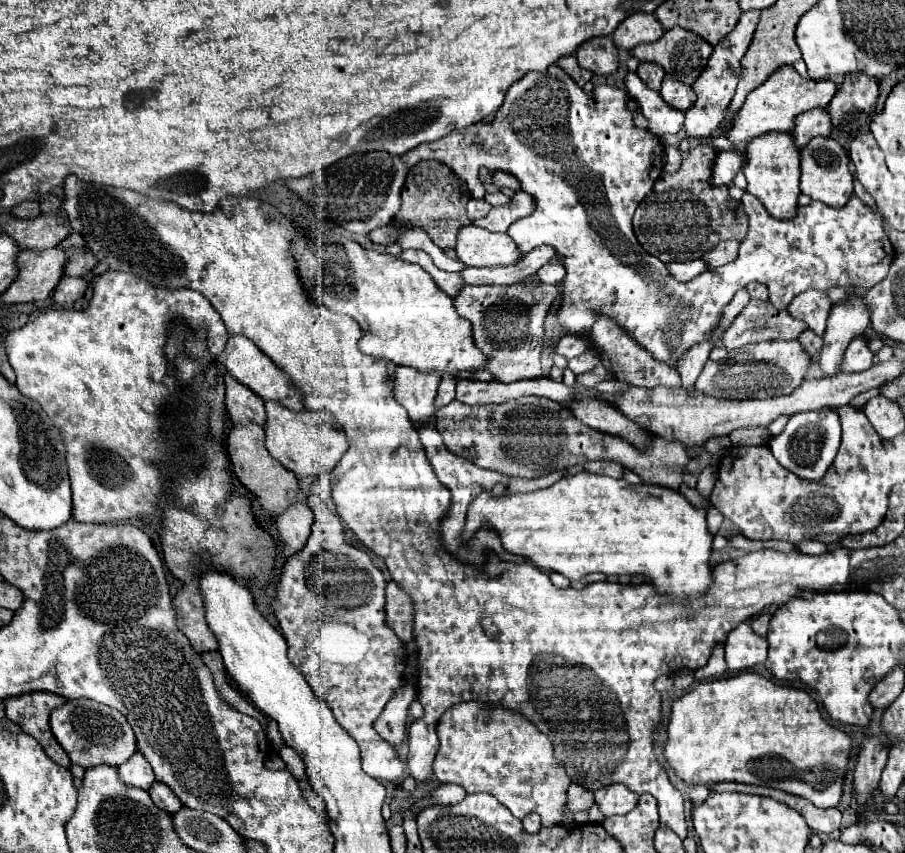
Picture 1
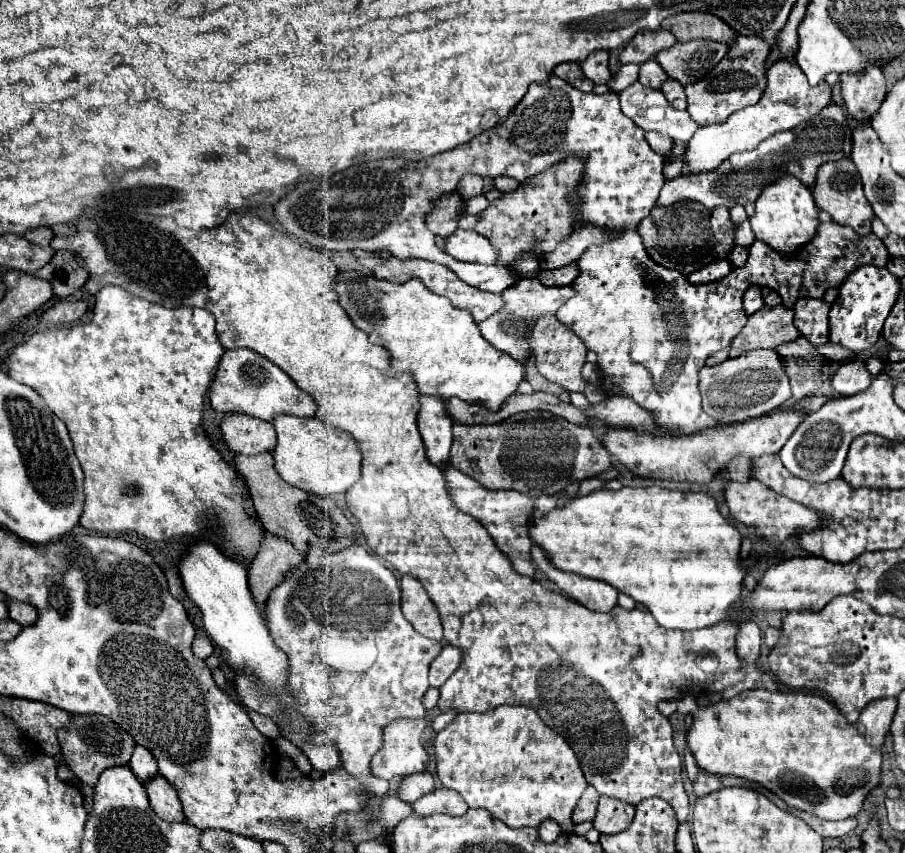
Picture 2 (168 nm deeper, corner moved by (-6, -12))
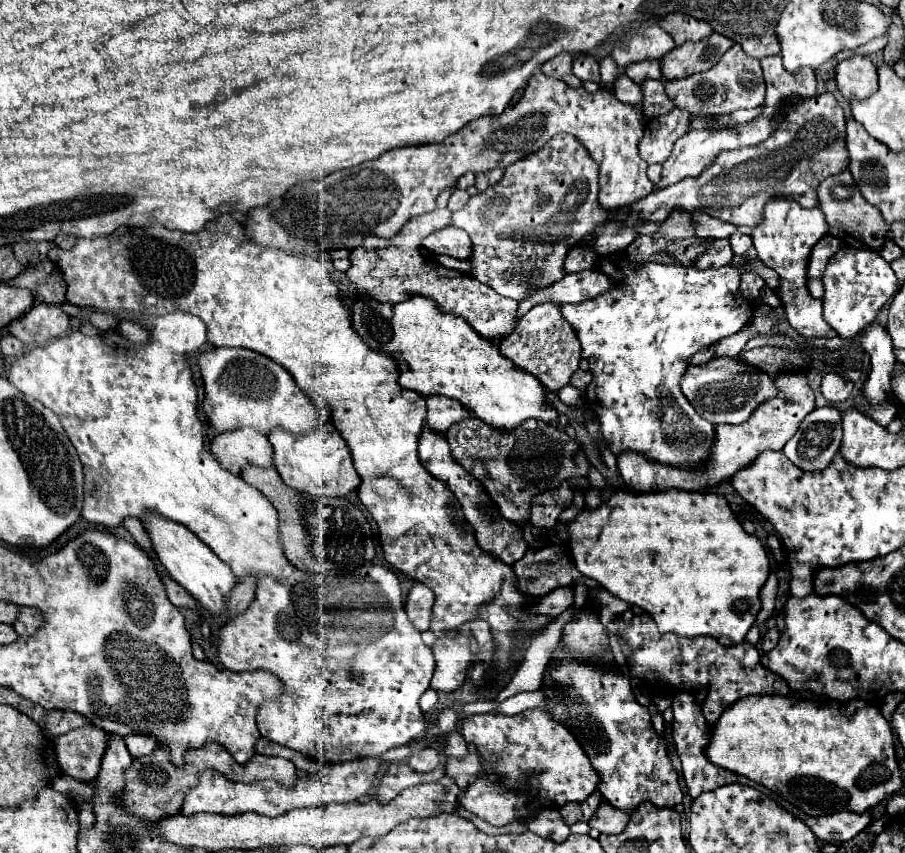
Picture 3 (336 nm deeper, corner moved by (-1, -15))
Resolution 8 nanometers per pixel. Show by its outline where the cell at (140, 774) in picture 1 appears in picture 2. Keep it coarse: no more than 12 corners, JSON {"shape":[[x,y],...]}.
{"shape":[[136,744],[128,764],[138,780],[158,774],[156,758]]}

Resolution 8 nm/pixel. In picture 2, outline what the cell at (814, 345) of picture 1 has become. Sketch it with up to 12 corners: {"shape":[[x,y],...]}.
{"shape":[[804,340],[774,350],[790,376],[794,400],[830,380],[830,362]]}

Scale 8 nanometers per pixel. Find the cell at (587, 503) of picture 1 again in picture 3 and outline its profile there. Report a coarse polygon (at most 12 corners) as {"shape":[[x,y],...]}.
{"shape":[[709,491],[557,523],[661,633],[743,643],[769,555]]}

